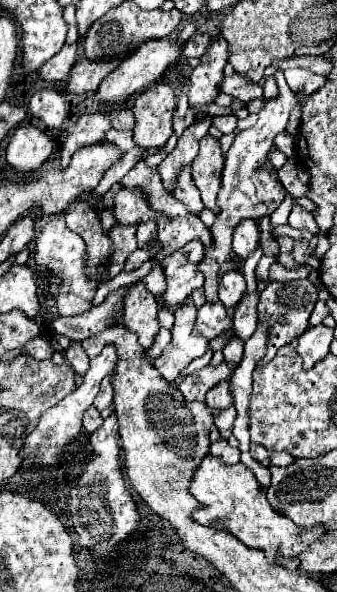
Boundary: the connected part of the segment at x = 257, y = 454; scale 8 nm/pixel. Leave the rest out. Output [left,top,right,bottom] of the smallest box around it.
[251,444,271,468]

